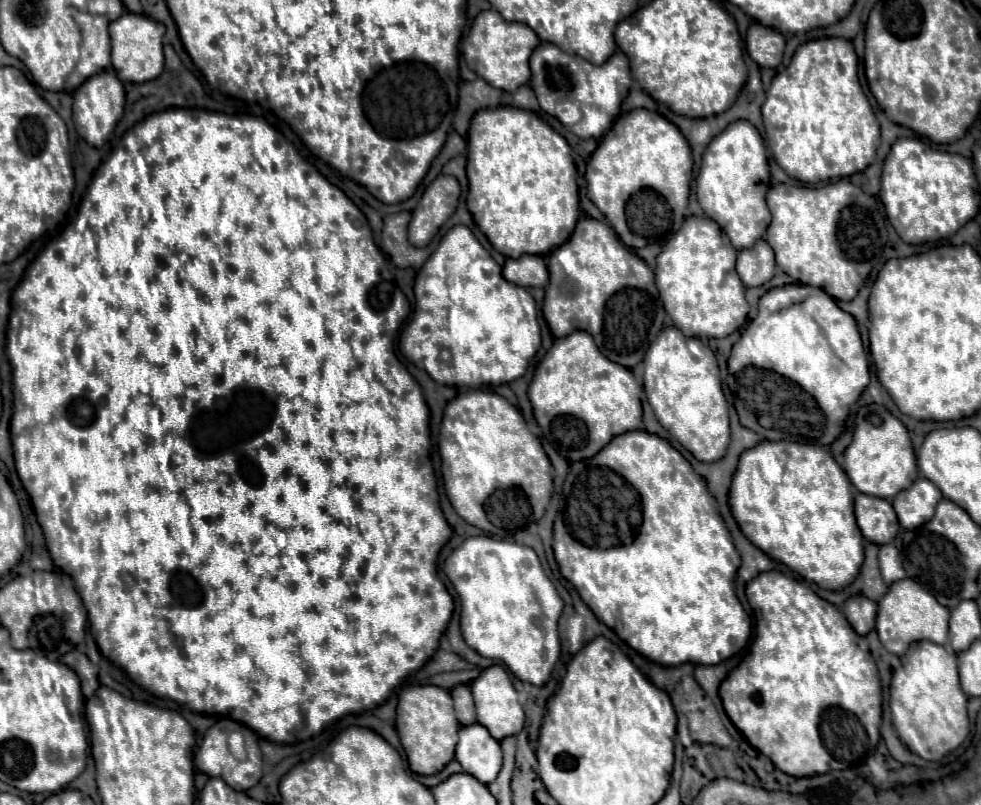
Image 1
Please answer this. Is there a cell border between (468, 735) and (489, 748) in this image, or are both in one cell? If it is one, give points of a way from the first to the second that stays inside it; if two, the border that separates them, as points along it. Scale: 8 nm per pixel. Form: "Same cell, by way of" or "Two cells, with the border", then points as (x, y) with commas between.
Same cell, by way of (487, 753)

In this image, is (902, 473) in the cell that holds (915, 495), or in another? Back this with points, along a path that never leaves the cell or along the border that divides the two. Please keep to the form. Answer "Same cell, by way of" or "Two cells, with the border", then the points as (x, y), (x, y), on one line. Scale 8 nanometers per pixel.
Two cells, with the border (891, 501), (895, 498), (895, 495), (898, 495), (901, 491), (904, 491), (905, 489), (911, 487), (911, 485), (919, 477)

